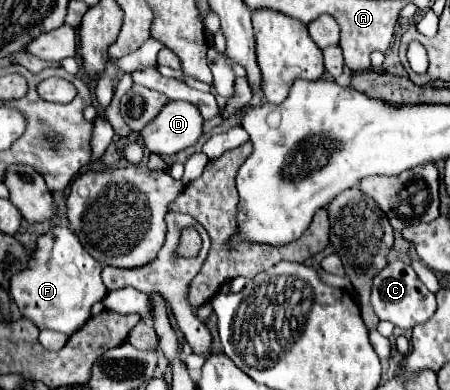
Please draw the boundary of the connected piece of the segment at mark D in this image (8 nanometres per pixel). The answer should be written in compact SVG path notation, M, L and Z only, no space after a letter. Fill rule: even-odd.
M183 100L167 102L163 110L141 130L143 144L161 156L175 154L197 142L203 120L193 104Z

